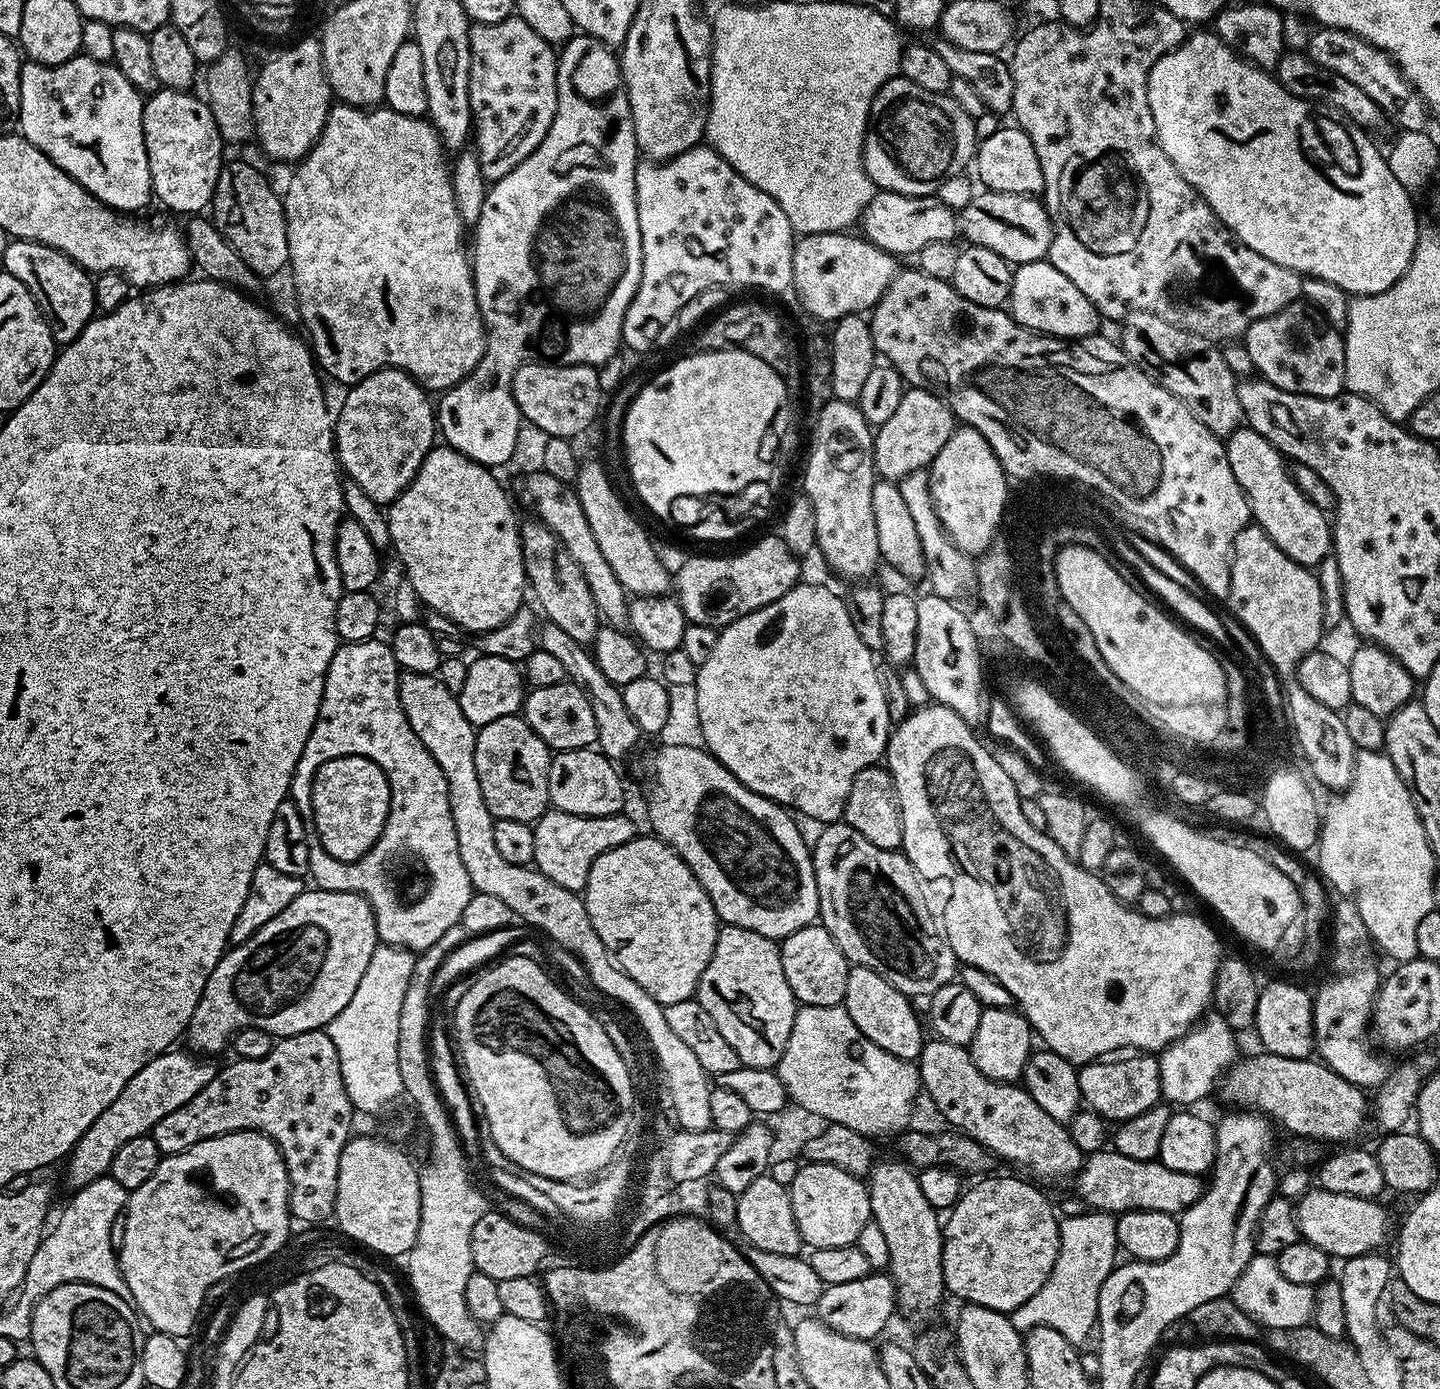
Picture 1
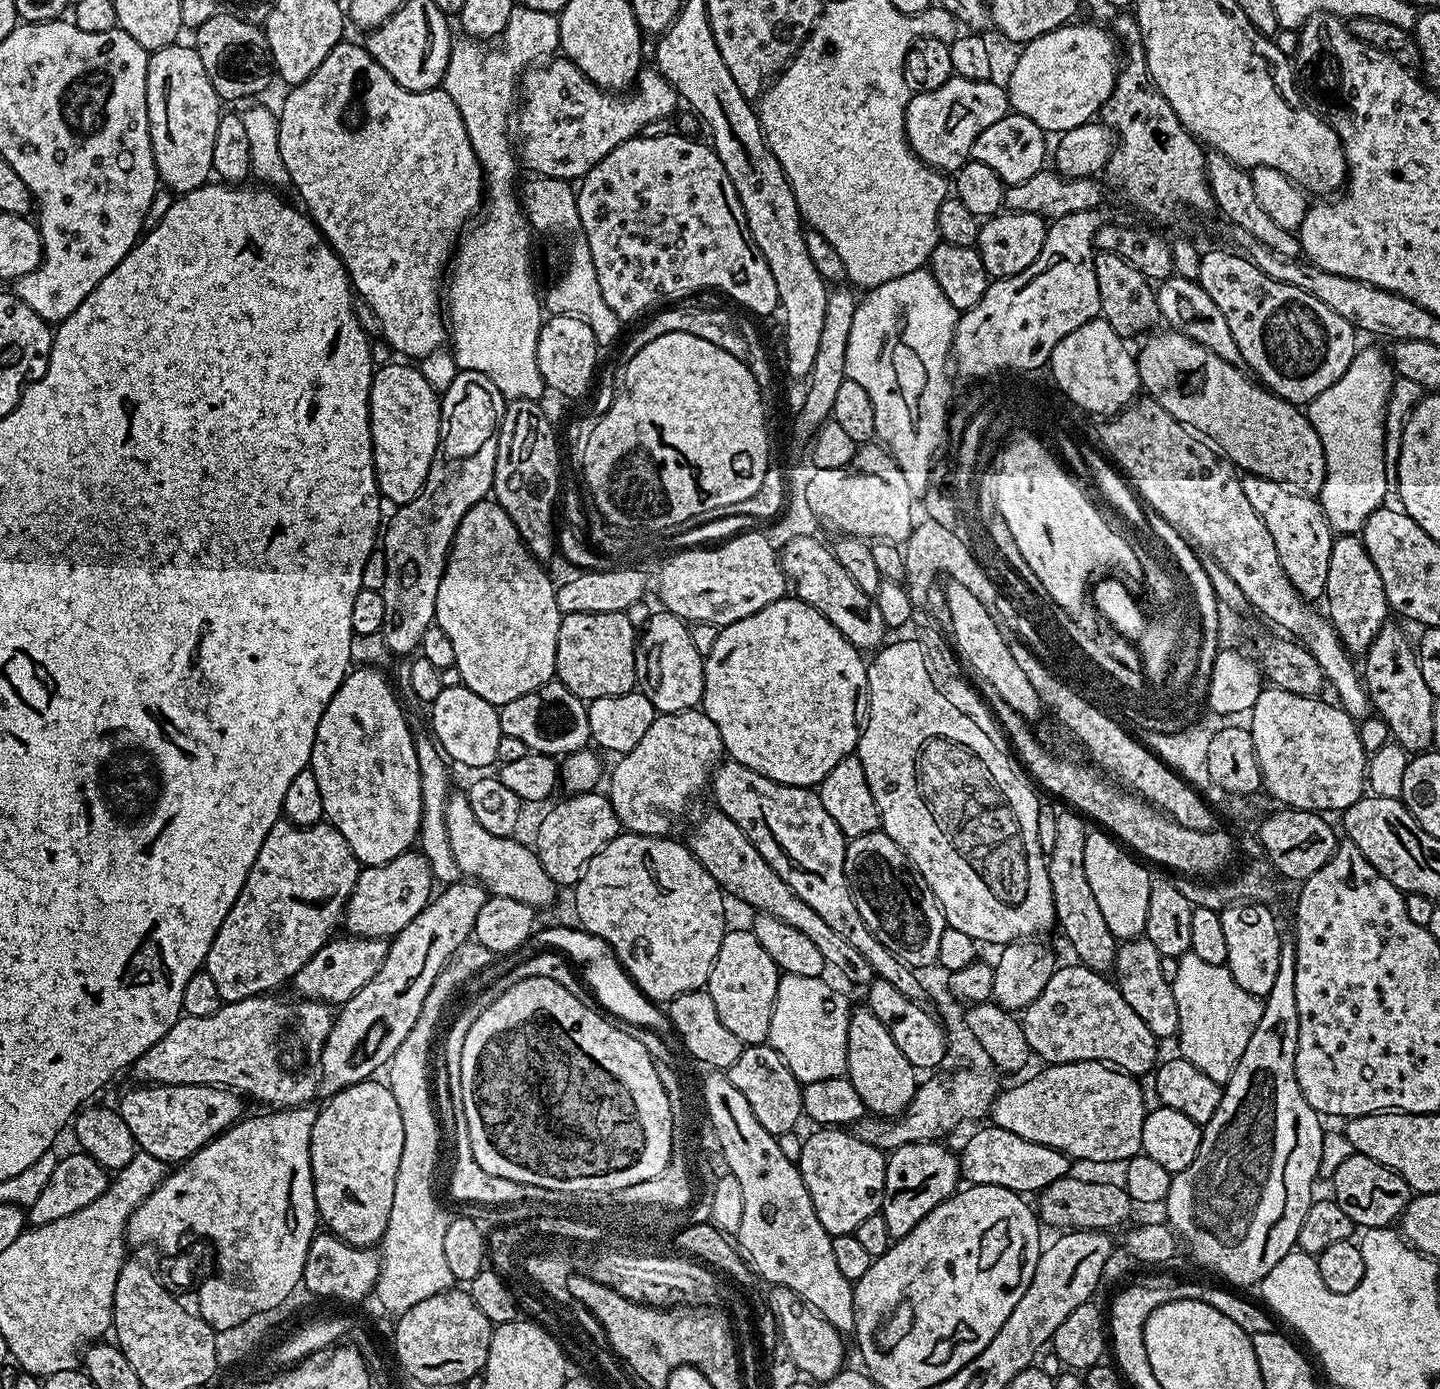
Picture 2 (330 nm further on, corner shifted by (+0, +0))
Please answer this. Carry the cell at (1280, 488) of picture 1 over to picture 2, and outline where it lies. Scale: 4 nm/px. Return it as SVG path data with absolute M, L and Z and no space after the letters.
M1175 330L1167 331L1153 331L1145 335L1140 352L1138 348L1136 365L1143 391L1156 400L1158 406L1166 410L1166 414L1170 414L1204 439L1211 440L1241 473L1270 478L1274 482L1289 485L1298 492L1319 494L1326 478L1326 454L1322 450L1318 430L1314 430L1307 415L1297 405L1282 399L1275 392L1269 392L1251 375L1243 376L1245 373L1241 369L1210 354L1206 346L1198 346L1198 342Z

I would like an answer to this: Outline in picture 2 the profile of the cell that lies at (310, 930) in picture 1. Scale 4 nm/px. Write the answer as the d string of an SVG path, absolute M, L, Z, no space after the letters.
M409 850L398 858L373 868L361 867L354 890L348 895L342 924L354 936L391 938L410 926L434 895L434 881L428 859L419 851Z

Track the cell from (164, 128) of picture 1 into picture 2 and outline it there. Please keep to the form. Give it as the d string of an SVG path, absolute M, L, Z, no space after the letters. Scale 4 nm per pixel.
M177 42L149 55L146 106L159 183L176 194L209 183L213 175L214 134L222 115L222 101L195 47L188 45L187 48L184 42Z

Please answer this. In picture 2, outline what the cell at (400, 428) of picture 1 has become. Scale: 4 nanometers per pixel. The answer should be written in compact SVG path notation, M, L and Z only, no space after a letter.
M400 362L404 364L384 364L375 369L372 373L372 385L370 386L370 402L368 409L370 410L370 434L372 435L372 457L374 458L374 470L376 471L376 487L381 495L391 502L398 505L408 504L413 500L422 489L426 482L426 474L430 474L430 462L434 462L434 454L438 450L438 442L440 441L440 402L441 397L438 392L432 389L432 384L419 372L416 368L411 368L411 363Z

